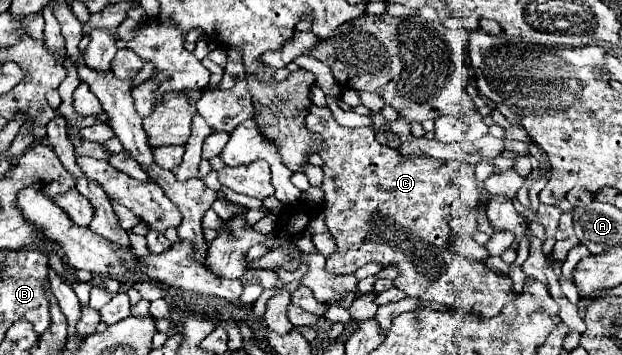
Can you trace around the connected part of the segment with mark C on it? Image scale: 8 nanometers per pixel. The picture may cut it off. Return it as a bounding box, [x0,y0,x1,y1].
[305,105,517,317]

